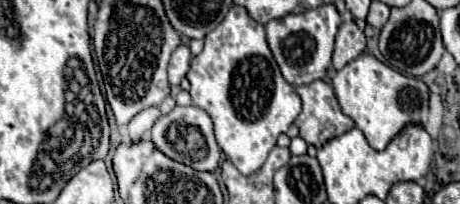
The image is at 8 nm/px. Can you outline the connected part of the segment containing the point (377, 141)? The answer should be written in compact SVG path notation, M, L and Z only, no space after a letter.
M368 52L338 70L332 86L338 96L338 104L342 104L342 112L354 120L368 144L376 150L384 150L406 124L426 124L428 120L428 86L420 78L404 76L392 70Z

